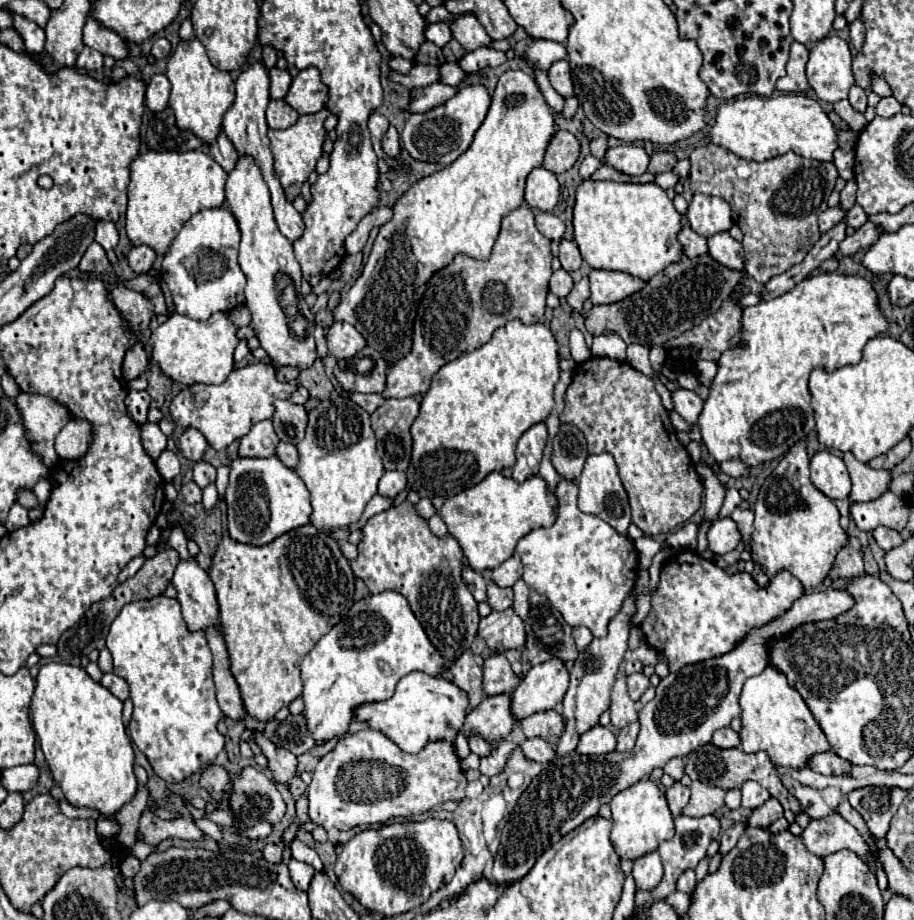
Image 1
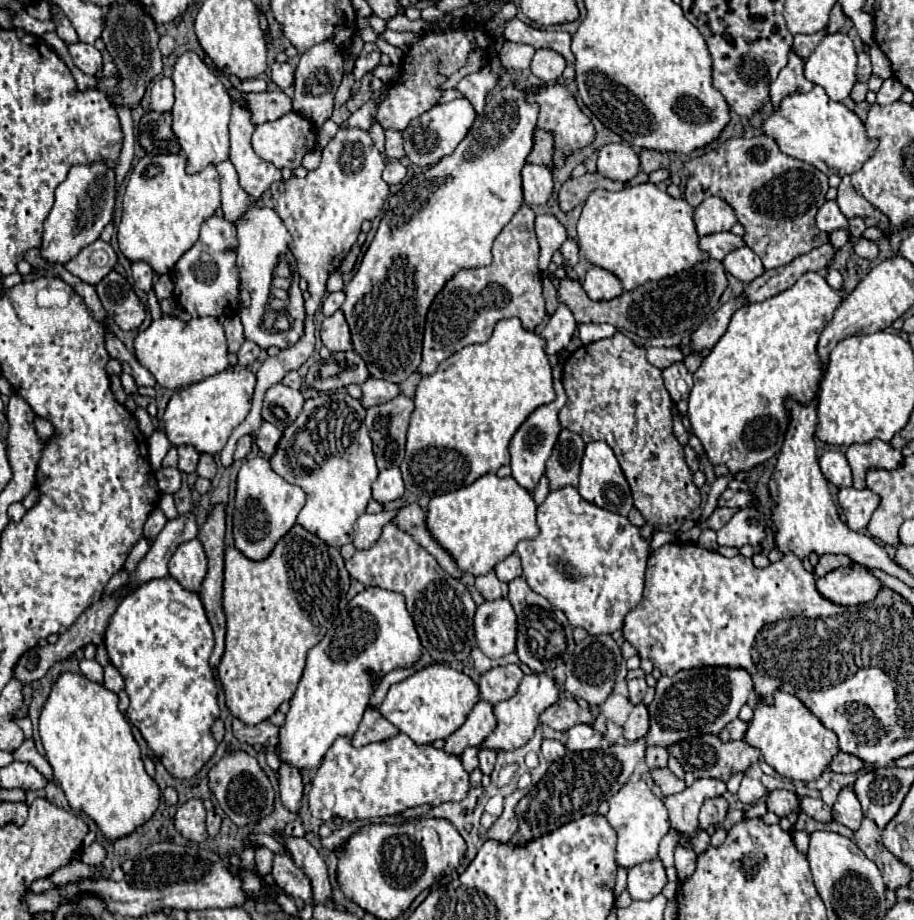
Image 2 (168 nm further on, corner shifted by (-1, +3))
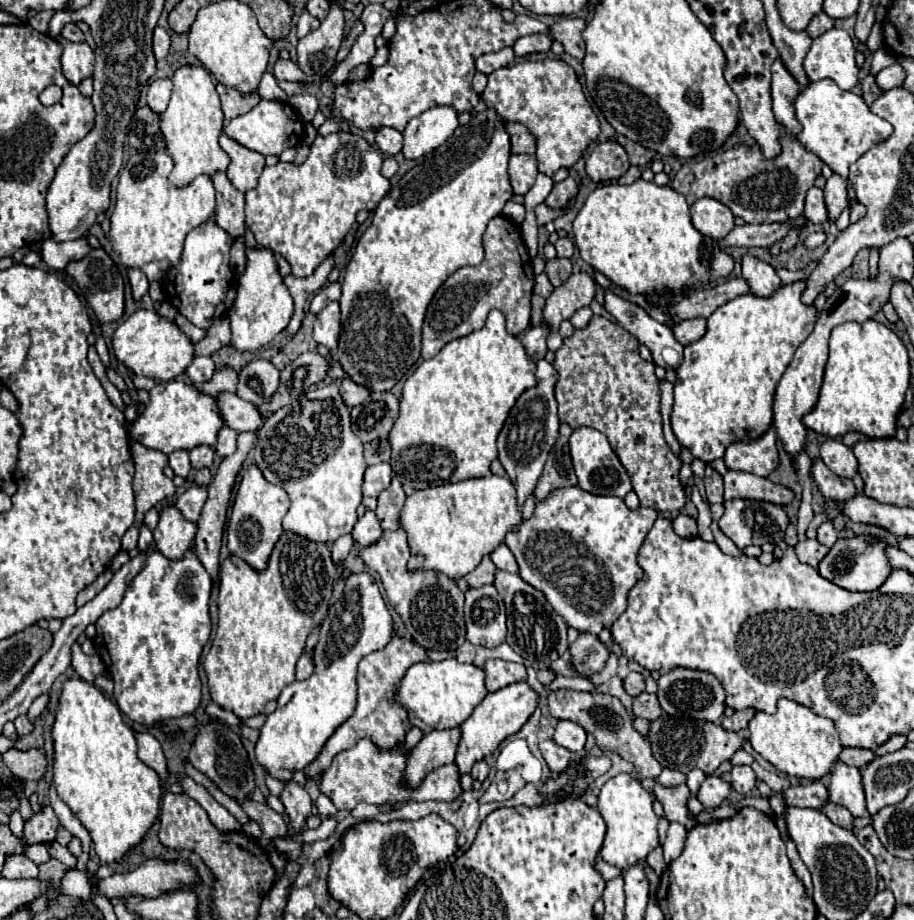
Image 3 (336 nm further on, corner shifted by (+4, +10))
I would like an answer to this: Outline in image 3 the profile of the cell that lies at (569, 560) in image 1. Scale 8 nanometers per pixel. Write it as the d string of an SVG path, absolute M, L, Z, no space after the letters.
M569 487L559 489L545 501L537 503L533 517L529 521L521 521L515 531L505 535L505 545L511 549L519 563L521 579L547 597L567 627L573 627L579 633L599 635L601 629L611 627L611 623L627 609L627 593L641 579L637 549L641 547L655 519L657 513L651 507L639 507L631 511L621 497L591 495L581 487Z

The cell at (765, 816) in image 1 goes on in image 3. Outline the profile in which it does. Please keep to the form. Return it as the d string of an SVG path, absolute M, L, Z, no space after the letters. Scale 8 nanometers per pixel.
M813 781L813 783L807 783L807 785L789 787L783 793L783 801L787 805L823 809L823 805L829 801L829 793L827 793L827 787L823 785L823 781Z

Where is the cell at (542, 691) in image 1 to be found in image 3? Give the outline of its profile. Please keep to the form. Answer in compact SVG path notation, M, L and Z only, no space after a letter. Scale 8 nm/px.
M519 681L517 685L507 685L505 689L499 689L495 693L487 693L487 697L473 709L473 713L459 727L461 739L455 755L455 765L459 775L469 773L475 761L483 761L491 757L505 737L517 733L535 711L537 699L539 699L537 693L525 681Z

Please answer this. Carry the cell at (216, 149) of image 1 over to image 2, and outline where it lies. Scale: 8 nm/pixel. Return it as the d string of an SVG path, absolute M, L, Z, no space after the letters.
M230 160L220 162L216 170L220 174L222 184L222 212L230 222L236 222L242 216L242 212L246 212L246 206L252 202L252 198L240 186L238 172Z

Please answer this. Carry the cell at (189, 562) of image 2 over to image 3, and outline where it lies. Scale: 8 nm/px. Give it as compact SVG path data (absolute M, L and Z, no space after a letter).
M169 503L161 509L159 523L153 529L155 547L169 559L181 559L183 553L191 549L195 531L195 523L187 521L175 503Z

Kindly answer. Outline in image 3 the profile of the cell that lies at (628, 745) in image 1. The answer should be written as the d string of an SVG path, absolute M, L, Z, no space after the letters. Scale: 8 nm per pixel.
M641 693L633 699L633 713L635 717L643 717L649 721L655 721L661 715L661 705L657 701L655 693Z

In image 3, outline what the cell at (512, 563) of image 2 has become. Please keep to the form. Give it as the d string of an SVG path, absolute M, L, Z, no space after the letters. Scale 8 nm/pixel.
M501 543L501 545L491 553L491 561L495 563L497 569L503 569L503 571L509 571L509 573L519 573L517 561L515 561L513 553L509 551L509 547L507 547L505 543Z

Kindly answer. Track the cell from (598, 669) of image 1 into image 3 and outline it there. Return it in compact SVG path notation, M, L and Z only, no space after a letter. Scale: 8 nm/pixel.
M579 635L575 643L569 645L569 655L573 661L573 667L583 675L593 675L603 669L605 657L609 657L609 651L595 635Z

